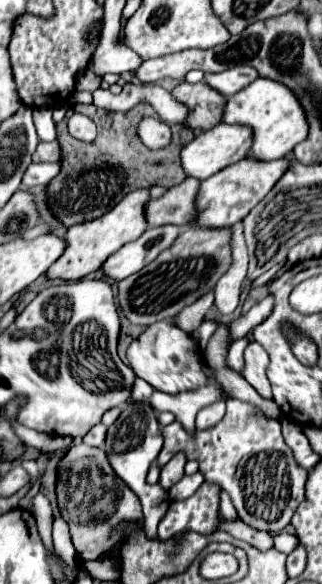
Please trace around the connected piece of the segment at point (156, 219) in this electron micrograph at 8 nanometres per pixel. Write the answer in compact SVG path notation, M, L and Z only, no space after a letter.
M194 177L184 179L180 185L170 187L160 199L152 199L146 205L146 219L150 227L158 225L192 225L192 213L196 213L196 189L200 181Z

